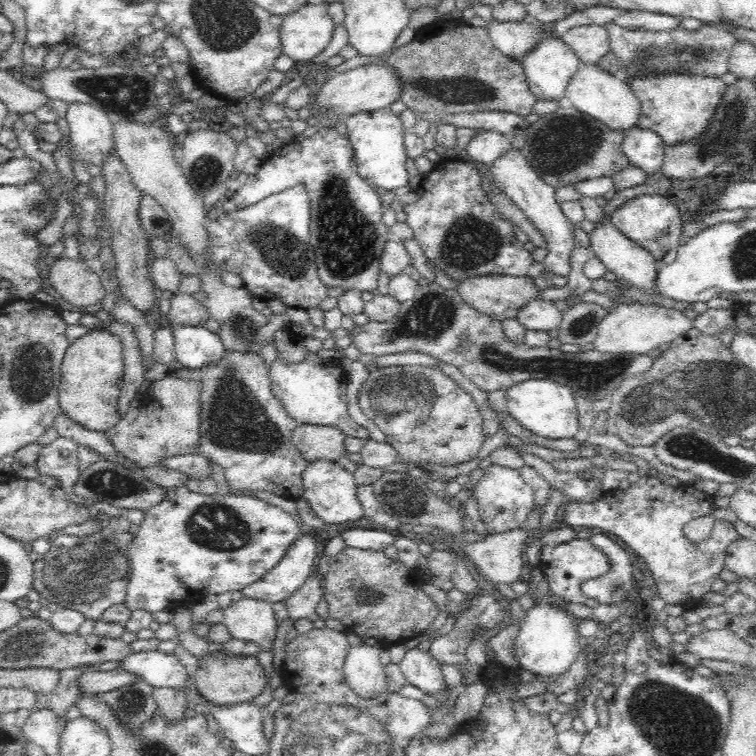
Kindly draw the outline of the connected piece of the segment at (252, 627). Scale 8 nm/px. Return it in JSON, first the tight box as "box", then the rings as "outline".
{"box":[223,597,278,651],"outline":[[[244,597],[223,608],[223,623],[233,638],[259,644],[267,651],[272,648],[278,626],[272,605],[265,600]]]}

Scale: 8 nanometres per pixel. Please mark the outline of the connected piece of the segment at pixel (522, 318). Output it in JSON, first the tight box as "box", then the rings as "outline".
{"box":[518,300,564,332],"outline":[[[530,300],[518,310],[518,319],[526,330],[546,332],[559,328],[564,312],[560,311],[553,301]]]}

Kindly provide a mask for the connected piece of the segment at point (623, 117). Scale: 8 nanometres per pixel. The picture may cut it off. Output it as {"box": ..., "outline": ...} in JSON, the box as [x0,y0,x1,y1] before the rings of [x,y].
{"box":[563,64,640,132],"outline":[[[598,64],[580,65],[577,74],[568,80],[563,95],[569,106],[574,107],[579,113],[603,122],[612,130],[625,132],[628,128],[637,126],[640,116],[638,97],[628,83],[600,68]]]}

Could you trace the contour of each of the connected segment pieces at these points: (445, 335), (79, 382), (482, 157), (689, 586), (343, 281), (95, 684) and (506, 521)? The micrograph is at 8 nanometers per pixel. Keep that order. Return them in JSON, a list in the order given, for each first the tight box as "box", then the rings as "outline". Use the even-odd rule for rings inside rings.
[{"box":[351,282,653,403],"outline":[[[432,282],[431,285],[419,286],[415,297],[401,303],[398,314],[390,320],[369,321],[362,327],[355,325],[351,332],[354,336],[353,344],[361,354],[374,354],[374,356],[383,358],[391,354],[402,355],[409,352],[428,354],[438,359],[439,362],[454,364],[470,382],[486,393],[497,390],[506,391],[525,380],[553,380],[558,384],[566,385],[573,389],[574,393],[587,398],[590,403],[594,403],[604,398],[610,398],[627,378],[645,373],[653,365],[653,360],[648,355],[612,355],[598,352],[595,349],[568,353],[549,346],[532,348],[525,343],[510,342],[506,338],[500,320],[478,312],[466,304],[466,301],[462,300],[462,297],[454,289],[443,288],[435,282]]]},{"box":[59,329,124,433],"outline":[[[102,329],[90,330],[68,347],[61,364],[59,404],[74,423],[87,430],[106,433],[119,422],[117,403],[124,376],[123,352],[122,339]]]},{"box":[466,131,512,164],"outline":[[[484,131],[475,135],[466,152],[482,164],[492,164],[495,160],[506,156],[512,148],[512,139],[502,133]]]},{"box":[561,476,740,610],"outline":[[[642,476],[637,484],[631,485],[626,490],[612,490],[604,498],[593,503],[564,502],[562,507],[561,525],[575,528],[600,528],[606,532],[615,534],[622,542],[625,542],[638,557],[644,560],[648,568],[652,570],[652,576],[656,581],[656,590],[662,600],[667,604],[680,604],[687,610],[700,604],[704,595],[712,584],[719,578],[720,571],[725,568],[726,550],[730,544],[740,540],[740,534],[734,529],[734,525],[728,521],[715,520],[713,530],[706,540],[700,543],[692,543],[684,535],[684,525],[702,515],[711,515],[714,509],[714,496],[706,496],[694,489],[690,484],[683,484],[678,488],[662,484],[654,477]]]},{"box":[228,127,391,292],"outline":[[[324,127],[307,139],[275,149],[243,187],[235,188],[228,205],[232,211],[256,206],[270,195],[303,184],[310,208],[310,244],[314,248],[318,274],[324,284],[368,292],[377,288],[381,252],[391,237],[382,221],[384,204],[375,188],[358,173],[347,134]]]},{"box":[80,667,146,694],"outline":[[[89,667],[80,678],[80,691],[104,694],[124,686],[134,686],[140,682],[146,683],[141,676],[132,674],[121,667],[111,671],[98,671],[98,669],[94,670],[93,667]]]},{"box":[476,465,534,534],"outline":[[[493,465],[485,470],[484,476],[476,488],[476,500],[479,506],[480,520],[486,526],[488,534],[507,532],[522,526],[534,504],[534,493],[525,484],[519,470],[511,470]]]}]

